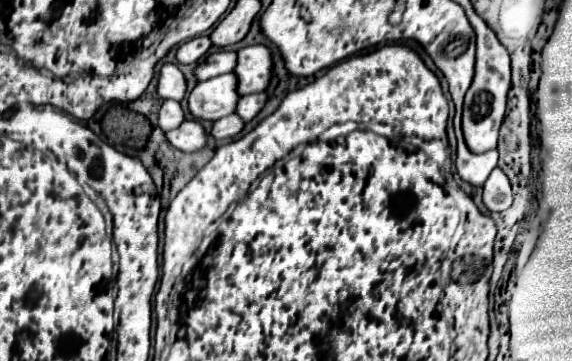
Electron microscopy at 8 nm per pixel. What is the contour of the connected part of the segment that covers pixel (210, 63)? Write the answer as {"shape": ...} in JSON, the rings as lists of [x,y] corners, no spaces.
{"shape":[[[222,50],[222,52],[208,54],[206,60],[196,66],[194,72],[196,72],[198,80],[208,80],[208,78],[214,78],[214,76],[232,72],[234,66],[236,66],[236,52]]]}

